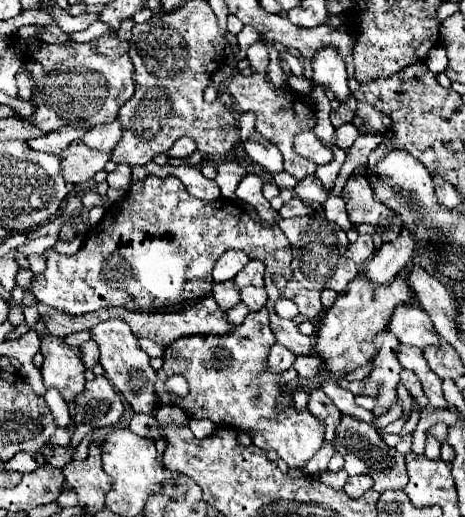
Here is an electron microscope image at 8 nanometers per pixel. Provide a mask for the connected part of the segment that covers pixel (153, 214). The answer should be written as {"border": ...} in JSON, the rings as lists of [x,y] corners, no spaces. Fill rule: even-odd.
{"border":[[[147,175],[135,181],[119,201],[107,207],[103,219],[87,231],[75,255],[61,255],[55,249],[47,249],[43,253],[47,267],[43,273],[33,275],[29,291],[41,303],[73,315],[93,313],[99,307],[155,311],[209,295],[213,287],[213,265],[229,249],[241,249],[251,259],[265,263],[265,287],[271,303],[285,297],[299,307],[299,315],[291,321],[281,319],[275,313],[275,305],[267,305],[265,309],[269,311],[277,341],[295,355],[309,355],[309,351],[313,351],[313,339],[301,335],[297,325],[323,311],[321,293],[307,291],[293,279],[289,269],[293,257],[291,245],[283,231],[257,223],[237,201],[227,201],[223,197],[217,201],[203,201],[191,197],[175,175],[167,175],[165,179]],[[275,275],[287,279],[289,285],[283,291],[277,289]]]}

